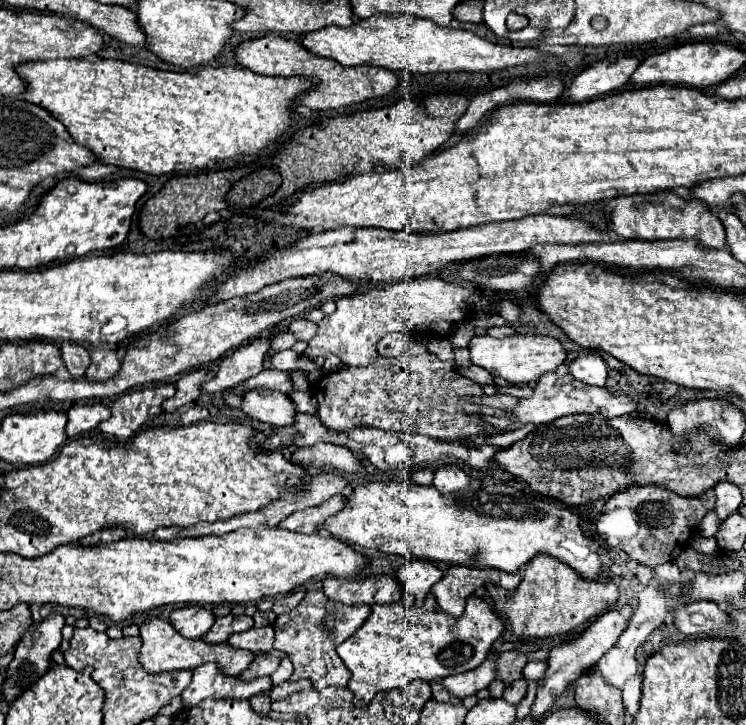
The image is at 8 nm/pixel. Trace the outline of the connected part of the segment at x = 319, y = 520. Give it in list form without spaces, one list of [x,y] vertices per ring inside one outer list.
[[[336,494],[330,500],[312,506],[308,510],[300,510],[290,514],[286,520],[282,520],[278,526],[288,528],[288,530],[296,530],[296,532],[306,532],[306,534],[314,534],[318,530],[322,530],[324,522],[328,518],[332,518],[334,514],[338,514],[342,508],[346,506],[346,496]]]

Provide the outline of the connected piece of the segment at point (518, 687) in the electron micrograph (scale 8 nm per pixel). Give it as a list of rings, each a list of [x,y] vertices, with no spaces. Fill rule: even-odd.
[[[520,678],[520,680],[512,682],[510,686],[506,686],[502,698],[504,698],[508,704],[518,704],[518,702],[524,698],[524,694],[526,694],[526,680]]]

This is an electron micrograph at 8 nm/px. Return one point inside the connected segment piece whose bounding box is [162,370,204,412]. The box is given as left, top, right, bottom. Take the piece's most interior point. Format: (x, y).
(188, 387)

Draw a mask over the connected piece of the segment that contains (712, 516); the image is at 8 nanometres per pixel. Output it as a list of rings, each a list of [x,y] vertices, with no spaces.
[[[710,511],[704,516],[698,525],[698,532],[704,537],[714,537],[720,526],[720,519],[714,511]]]

